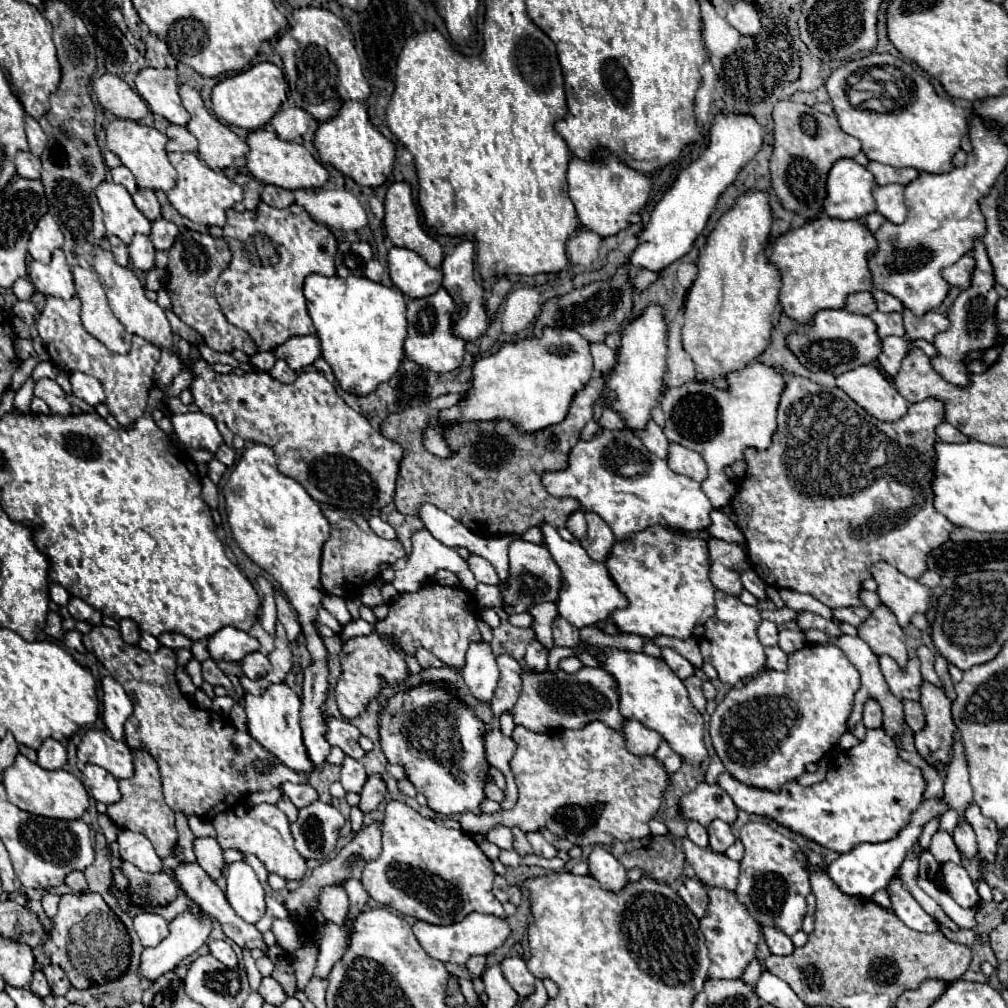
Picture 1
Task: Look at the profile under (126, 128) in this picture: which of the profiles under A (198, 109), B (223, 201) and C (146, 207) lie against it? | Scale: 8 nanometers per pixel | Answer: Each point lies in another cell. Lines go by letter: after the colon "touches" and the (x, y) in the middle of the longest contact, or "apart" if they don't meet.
A: apart
B: touches (174, 170)
C: touches (146, 189)

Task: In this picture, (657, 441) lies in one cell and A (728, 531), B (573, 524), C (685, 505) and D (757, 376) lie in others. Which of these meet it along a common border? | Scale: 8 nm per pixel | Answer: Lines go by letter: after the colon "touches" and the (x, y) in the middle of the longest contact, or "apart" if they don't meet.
A: apart
B: apart
C: touches (648, 448)
D: touches (665, 435)

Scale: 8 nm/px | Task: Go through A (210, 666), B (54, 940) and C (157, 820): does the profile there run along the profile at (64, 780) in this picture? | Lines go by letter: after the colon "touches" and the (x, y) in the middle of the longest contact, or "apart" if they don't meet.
A: apart
B: apart
C: apart

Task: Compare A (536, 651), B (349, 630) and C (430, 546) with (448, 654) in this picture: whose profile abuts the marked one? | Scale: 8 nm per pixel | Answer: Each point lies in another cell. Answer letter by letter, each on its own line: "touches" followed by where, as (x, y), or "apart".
A: apart
B: touches (360, 635)
C: touches (416, 590)

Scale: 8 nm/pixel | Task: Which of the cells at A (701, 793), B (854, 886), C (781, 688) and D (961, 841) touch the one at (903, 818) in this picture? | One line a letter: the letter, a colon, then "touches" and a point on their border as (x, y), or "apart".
A: touches (727, 793)
B: touches (885, 840)
C: touches (755, 786)
D: apart

